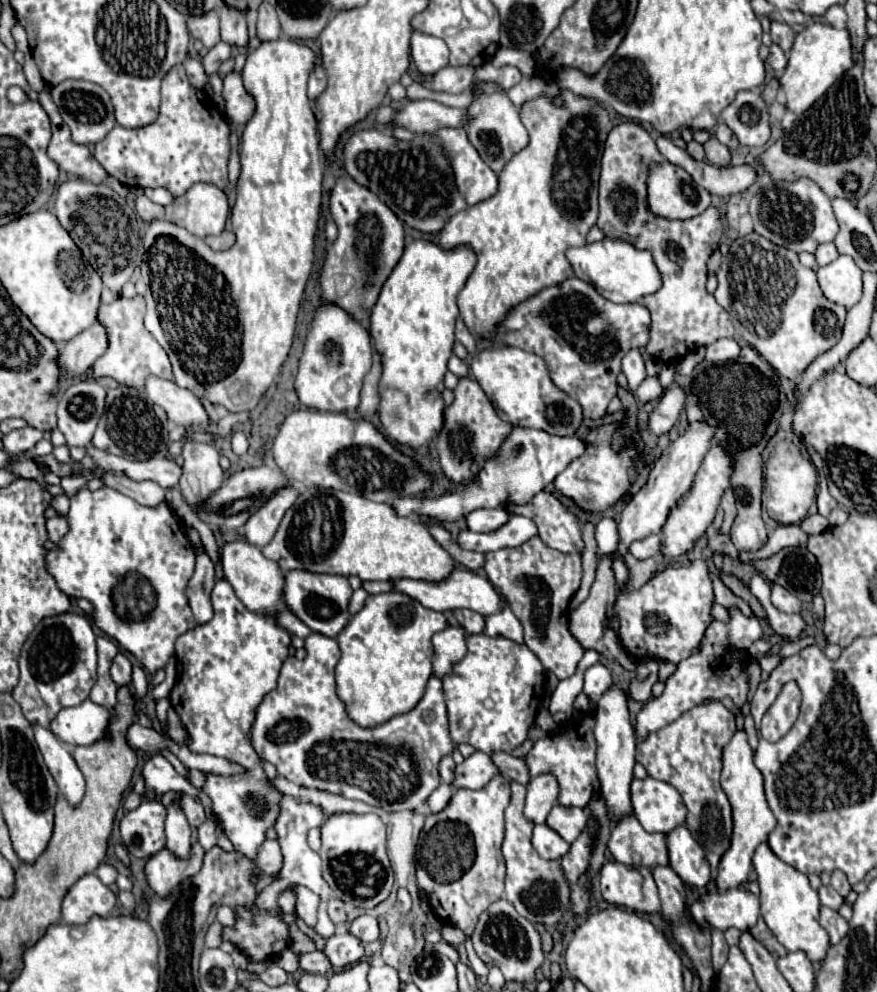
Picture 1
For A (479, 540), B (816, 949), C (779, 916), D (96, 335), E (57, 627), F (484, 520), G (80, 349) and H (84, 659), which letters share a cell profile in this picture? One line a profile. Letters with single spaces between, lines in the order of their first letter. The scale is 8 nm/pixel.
A
B C
D G
E H
F

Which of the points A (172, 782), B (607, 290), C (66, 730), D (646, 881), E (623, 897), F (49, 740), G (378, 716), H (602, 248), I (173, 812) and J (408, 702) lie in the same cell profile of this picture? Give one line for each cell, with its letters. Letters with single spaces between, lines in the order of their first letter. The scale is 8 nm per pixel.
A
B H
C
D E
F
G J
I

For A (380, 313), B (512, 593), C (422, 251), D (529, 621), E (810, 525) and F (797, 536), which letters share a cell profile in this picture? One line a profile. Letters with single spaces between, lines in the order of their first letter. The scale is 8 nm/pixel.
A C
B D
E
F

